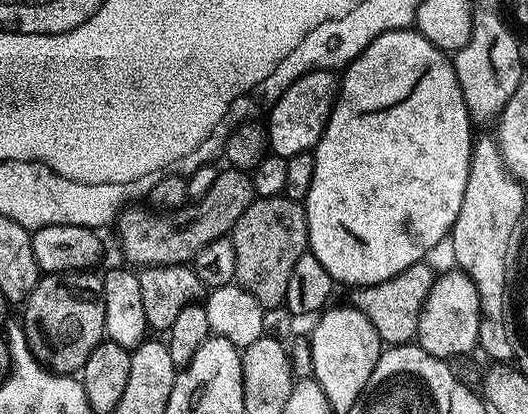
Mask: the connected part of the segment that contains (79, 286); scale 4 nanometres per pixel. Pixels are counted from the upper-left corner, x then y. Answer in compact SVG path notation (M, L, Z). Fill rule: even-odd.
M95 272L43 274L22 307L23 335L31 355L53 374L74 375L105 338L103 279Z

